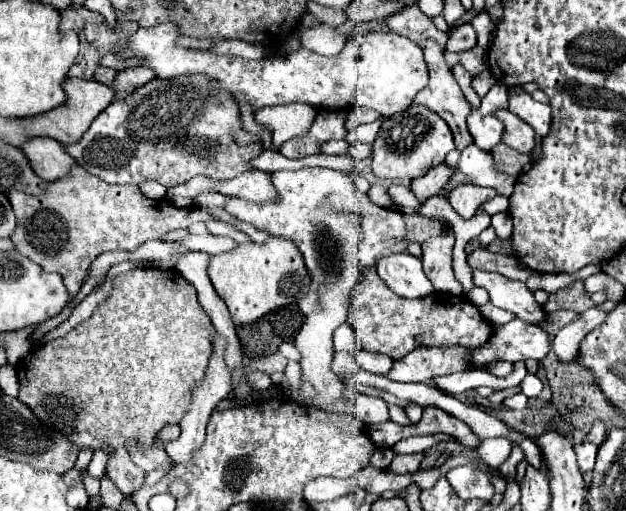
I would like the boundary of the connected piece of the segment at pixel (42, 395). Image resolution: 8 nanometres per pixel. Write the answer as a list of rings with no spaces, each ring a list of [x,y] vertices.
[[[138,267],[138,269],[132,269],[128,273],[122,273],[118,277],[114,277],[112,281],[112,291],[108,293],[106,301],[102,305],[98,305],[96,313],[92,317],[88,317],[86,321],[78,323],[70,333],[66,333],[64,337],[56,339],[56,341],[48,341],[44,343],[42,347],[36,347],[32,353],[28,353],[18,365],[16,365],[16,371],[18,371],[18,381],[20,381],[20,393],[18,393],[18,399],[22,403],[26,403],[40,419],[42,423],[46,425],[52,425],[56,429],[60,429],[74,445],[78,445],[80,449],[84,447],[92,447],[92,449],[104,449],[104,451],[110,451],[110,461],[106,465],[106,475],[116,483],[116,487],[124,493],[124,495],[132,495],[142,483],[144,483],[144,477],[146,477],[146,471],[140,469],[132,459],[130,459],[130,453],[128,449],[124,447],[124,441],[126,439],[132,439],[136,437],[138,441],[142,441],[142,447],[148,447],[156,438],[156,433],[166,425],[166,423],[178,423],[184,413],[186,413],[186,405],[190,403],[190,393],[194,387],[198,387],[198,381],[202,381],[204,373],[206,373],[206,365],[208,365],[208,359],[210,359],[210,333],[214,331],[212,323],[210,323],[210,317],[206,317],[204,309],[200,307],[198,299],[196,299],[196,289],[182,277],[178,275],[176,271],[162,271],[162,269],[156,269],[156,267]]]

